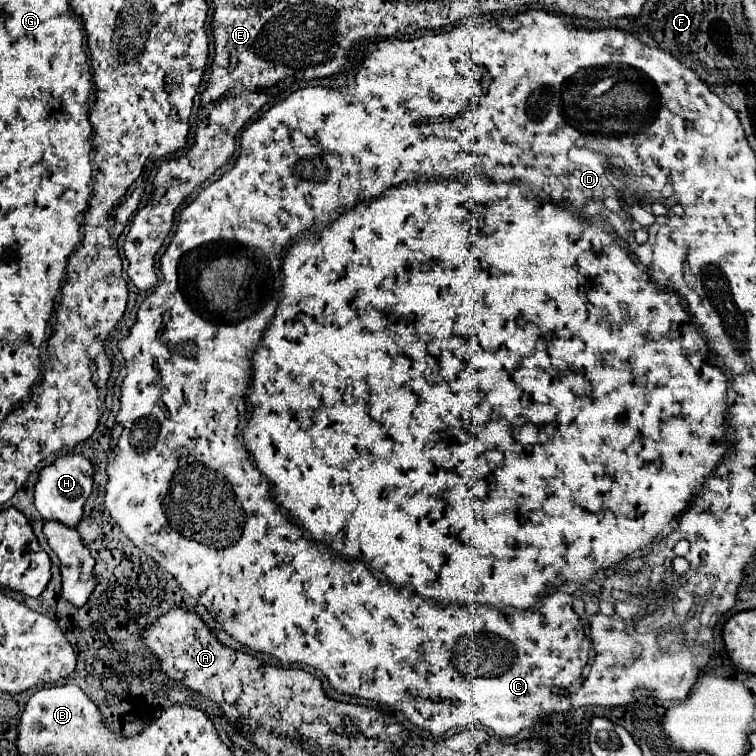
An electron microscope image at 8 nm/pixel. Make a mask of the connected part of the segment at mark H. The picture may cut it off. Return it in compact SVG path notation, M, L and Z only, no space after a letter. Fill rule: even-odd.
M82 455L58 457L52 465L46 465L38 473L38 483L34 487L34 505L44 521L60 521L68 527L76 527L82 517L82 507L92 493L92 463Z

